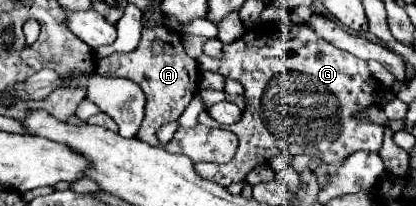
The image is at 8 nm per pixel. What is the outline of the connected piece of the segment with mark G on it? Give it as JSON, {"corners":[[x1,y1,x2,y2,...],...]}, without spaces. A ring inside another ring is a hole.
{"corners":[[287,21,287,35,277,36,277,27,275,24,270,24,269,30,261,28,261,30,250,31,247,37,245,35,233,43,224,44,223,57,219,59,209,57,204,53,197,59,197,63,203,71,219,71,221,75,237,79,245,87,245,103,247,103,241,119,233,125,219,125,209,115,209,111,201,111,199,123,208,127,225,127,225,129,233,131,239,139,239,149,229,163,225,163,225,165,197,163,195,165,195,171,203,179,219,183,223,187,229,187,231,183,237,183,237,181,245,181,245,177,251,169,255,169,259,165,267,165,283,149,287,149,291,155,301,155,301,153,317,155,325,163,337,163,359,149,365,149,365,151,381,149,383,125,375,125,375,123,363,121,359,117,359,111,373,105,373,93,379,91,379,87,375,87,377,81,373,79,373,75,367,69,367,61,357,59,355,55,333,47,325,39,319,39,315,35,315,31,311,31,311,27,297,25,293,21],[242,41,247,41,247,49,242,49],[273,75,275,75,275,85,279,83,279,87,283,87,283,95,271,95,273,99,267,99,267,105,265,105,265,103,261,103,261,97,263,97,269,81,273,81]]}

